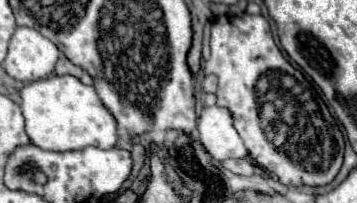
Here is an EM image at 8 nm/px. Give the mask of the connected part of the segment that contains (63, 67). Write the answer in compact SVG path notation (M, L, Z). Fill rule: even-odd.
M60 56L58 64L56 64L56 74L70 74L70 76L80 78L84 74L84 70L78 68L78 66L74 66L66 56Z

